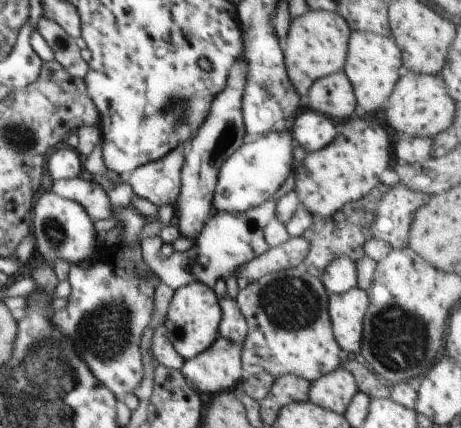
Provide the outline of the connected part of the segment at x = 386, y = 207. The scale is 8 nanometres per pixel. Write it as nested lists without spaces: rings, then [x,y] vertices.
[[[401,183],[389,187],[371,224],[372,237],[400,250],[408,247],[409,232],[416,211],[430,200],[429,195],[413,191]]]

